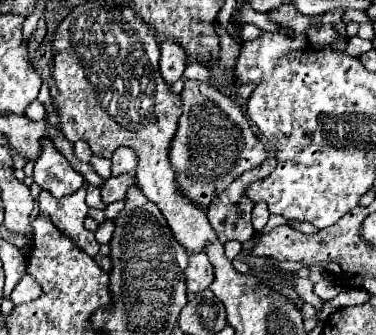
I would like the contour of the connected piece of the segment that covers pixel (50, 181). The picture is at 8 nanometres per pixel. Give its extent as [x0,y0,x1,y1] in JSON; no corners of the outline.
[34,137,84,197]

